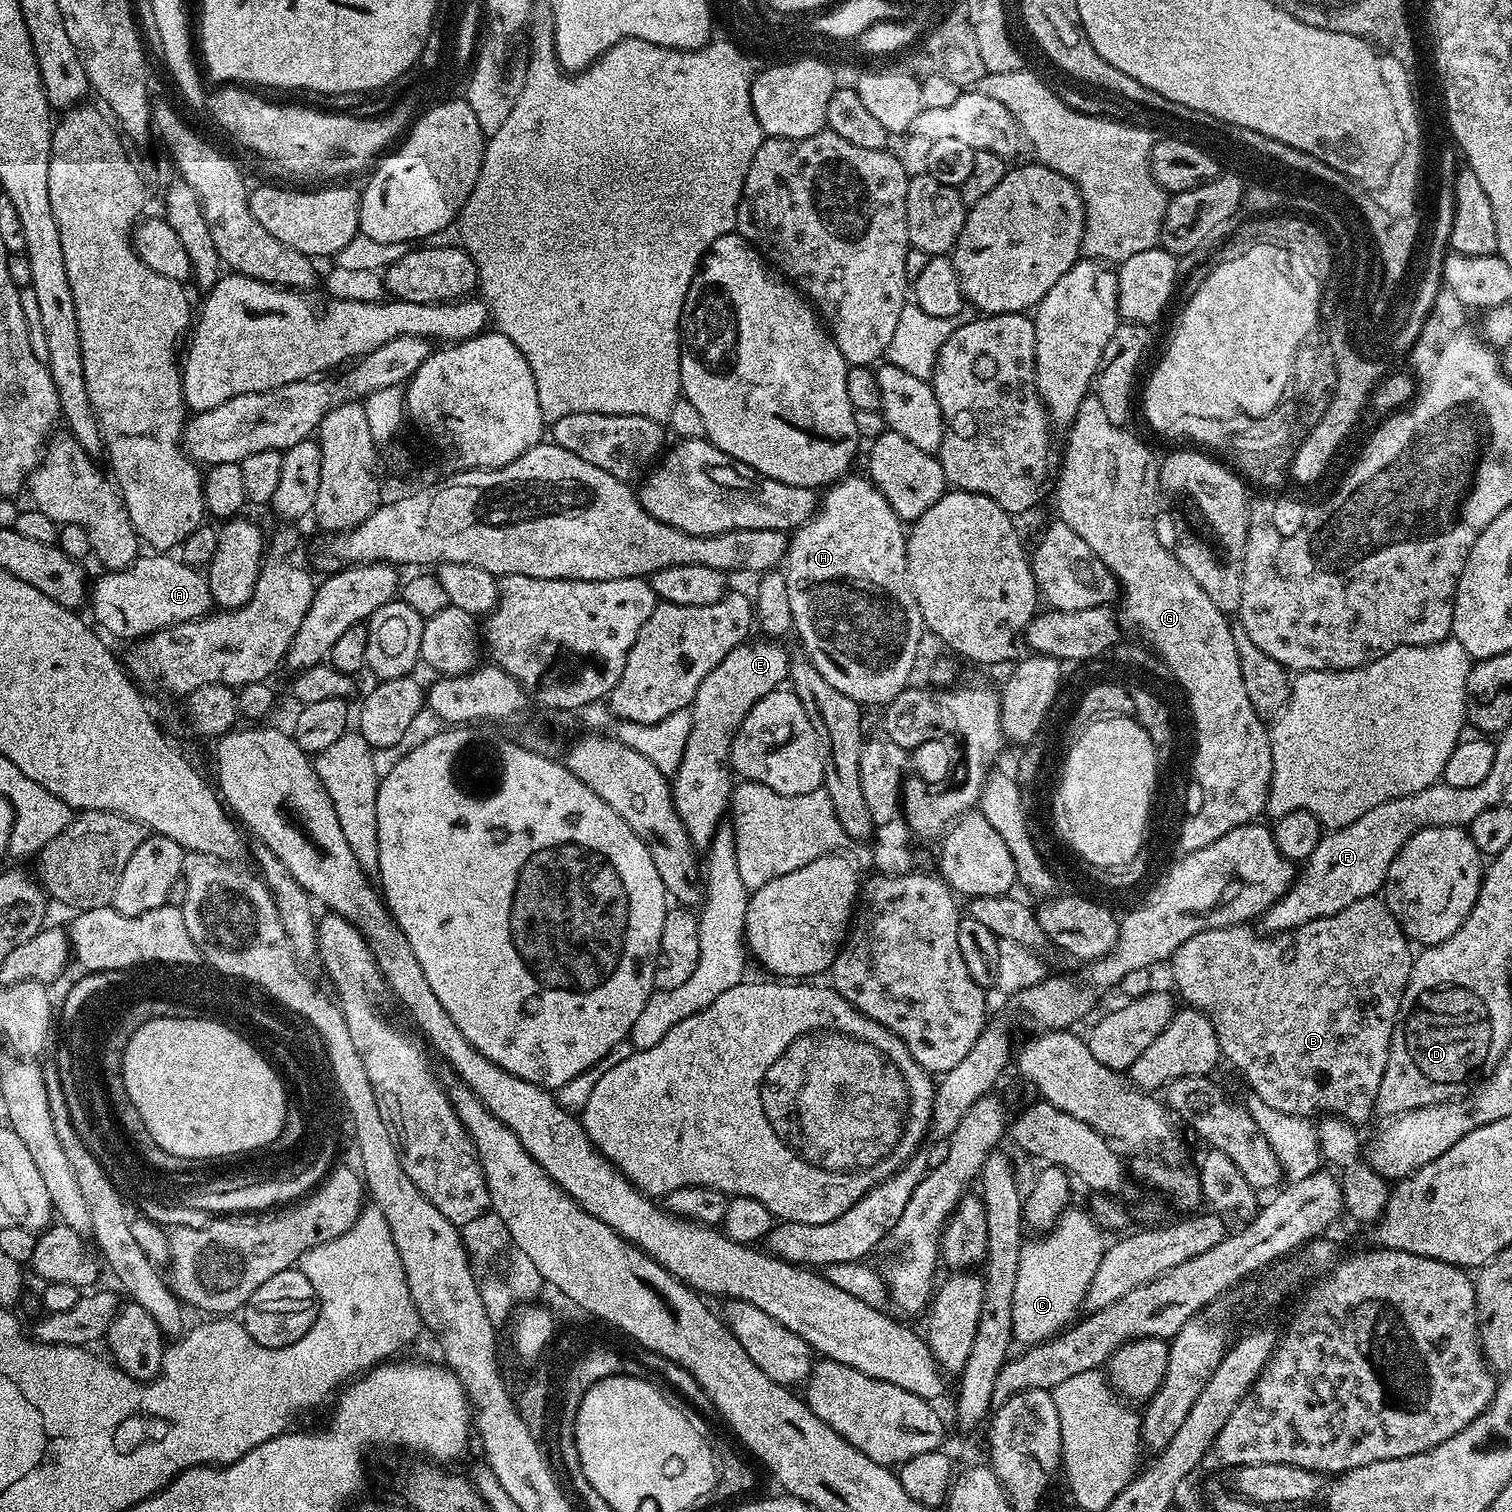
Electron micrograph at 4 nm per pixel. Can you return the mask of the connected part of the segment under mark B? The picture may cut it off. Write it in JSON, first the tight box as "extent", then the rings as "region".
{"extent":[1170,896,1414,1126],"region":[[[1368,896],[1364,900],[1354,902],[1350,906],[1346,906],[1346,910],[1338,910],[1338,914],[1333,916],[1327,916],[1326,918],[1320,918],[1318,920],[1311,920],[1308,924],[1303,924],[1299,929],[1295,931],[1293,936],[1296,936],[1292,940],[1292,949],[1289,950],[1288,956],[1284,956],[1281,960],[1275,960],[1272,957],[1272,944],[1268,940],[1259,940],[1254,933],[1251,932],[1251,927],[1248,926],[1233,926],[1231,928],[1207,928],[1204,932],[1194,934],[1190,939],[1186,941],[1182,946],[1178,946],[1178,950],[1174,955],[1170,957],[1170,964],[1172,964],[1172,976],[1176,979],[1176,988],[1180,991],[1180,996],[1184,999],[1183,1003],[1188,1006],[1203,1006],[1205,1009],[1213,1011],[1218,1014],[1220,1020],[1218,1024],[1218,1030],[1220,1033],[1220,1041],[1223,1053],[1226,1055],[1226,1060],[1229,1060],[1246,1079],[1249,1080],[1251,1091],[1254,1091],[1262,1098],[1262,1102],[1266,1102],[1268,1106],[1278,1110],[1279,1112],[1289,1112],[1291,1116],[1298,1116],[1301,1114],[1310,1114],[1314,1108],[1324,1108],[1323,1111],[1332,1113],[1335,1116],[1339,1116],[1353,1125],[1360,1126],[1360,1123],[1367,1118],[1368,1115],[1373,1115],[1376,1107],[1376,1099],[1378,1098],[1378,1086],[1382,1086],[1382,1074],[1386,1070],[1386,1062],[1388,1061],[1388,1051],[1392,1045],[1392,1032],[1396,1028],[1396,1019],[1400,1013],[1400,1003],[1404,997],[1404,991],[1408,985],[1408,979],[1410,978],[1410,970],[1412,969],[1412,961],[1414,959],[1414,951],[1412,952],[1413,945],[1410,943],[1407,936],[1404,935],[1403,930],[1400,928],[1398,921],[1392,917],[1392,912],[1389,910],[1388,905],[1384,903],[1383,899],[1376,896]]]}

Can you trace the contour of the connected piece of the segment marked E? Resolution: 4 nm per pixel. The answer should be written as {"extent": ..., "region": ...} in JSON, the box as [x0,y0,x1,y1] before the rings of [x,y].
{"extent":[671,638,790,826],"region":[[[749,638],[739,644],[709,676],[698,686],[690,711],[692,729],[686,742],[678,771],[671,781],[672,800],[676,804],[676,813],[685,826],[692,824],[717,825],[723,812],[729,809],[734,787],[734,773],[730,767],[730,743],[732,733],[744,720],[746,714],[766,694],[777,691],[780,684],[789,679],[790,659],[788,652],[779,644],[779,639]]]}

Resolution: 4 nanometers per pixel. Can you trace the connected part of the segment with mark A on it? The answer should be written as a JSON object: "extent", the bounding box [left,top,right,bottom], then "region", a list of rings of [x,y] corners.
{"extent":[96,554,214,638],"region":[[[172,554],[148,555],[152,556],[141,555],[125,572],[105,571],[104,588],[100,588],[100,596],[96,596],[96,600],[108,600],[108,604],[116,604],[115,609],[124,608],[124,616],[128,616],[128,632],[135,632],[138,638],[148,638],[162,628],[196,622],[213,611],[211,608],[214,608],[214,601],[207,579],[197,569]]]}

